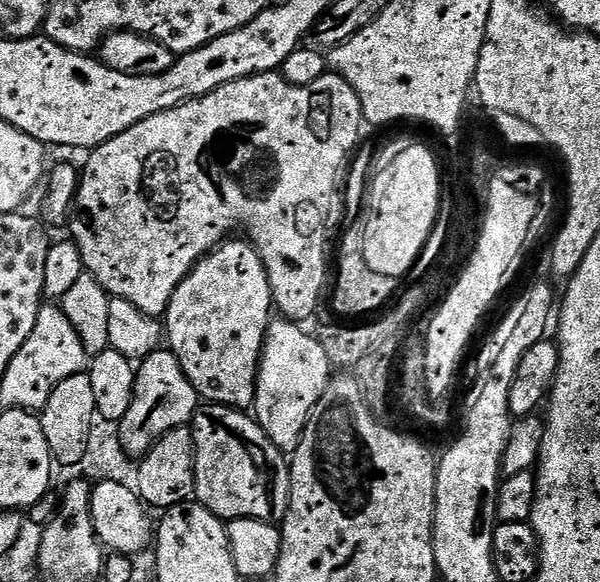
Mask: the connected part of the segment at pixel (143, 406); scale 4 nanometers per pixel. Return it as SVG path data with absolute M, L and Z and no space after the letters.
M158 348L140 359L136 371L131 408L127 408L127 416L123 416L119 425L123 449L132 459L140 460L167 432L192 423L199 409L199 399L179 360L168 348Z

